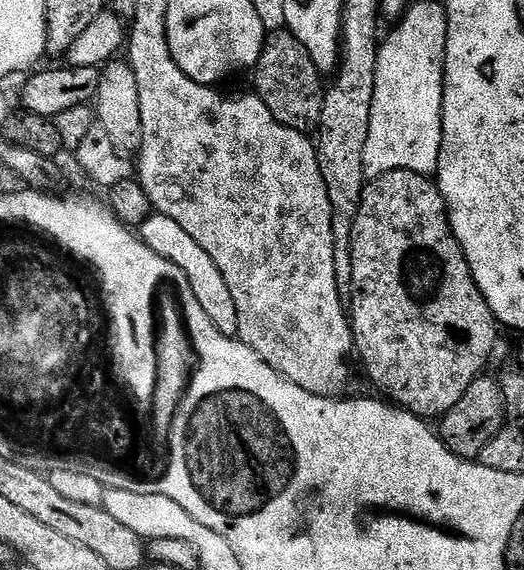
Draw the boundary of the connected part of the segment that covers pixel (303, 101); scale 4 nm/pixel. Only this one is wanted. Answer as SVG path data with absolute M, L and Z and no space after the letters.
M272 31L265 36L264 50L258 59L254 70L256 96L270 107L270 115L278 119L280 125L287 129L307 130L308 121L319 122L320 109L324 105L322 85L320 89L321 74L310 59L306 47L298 43L293 33L287 31Z

